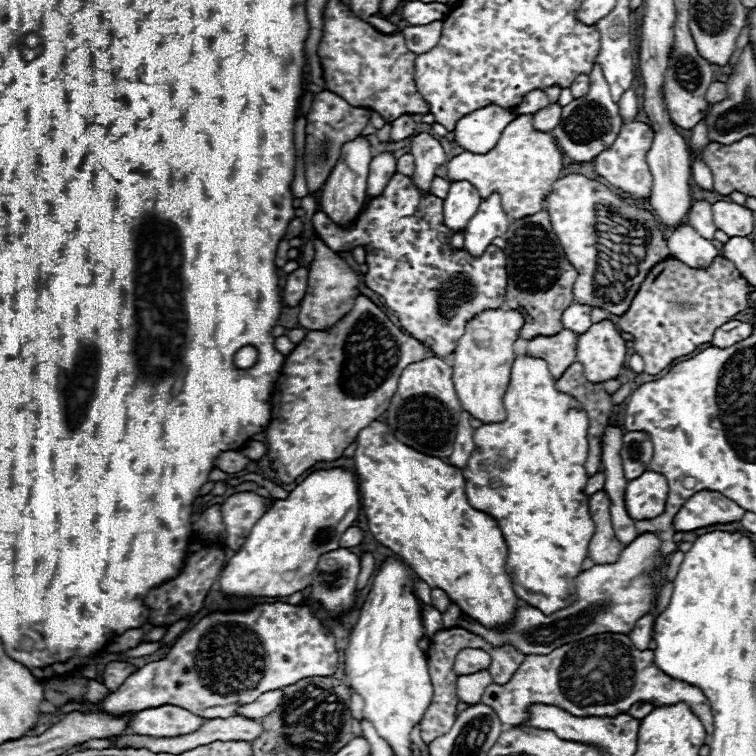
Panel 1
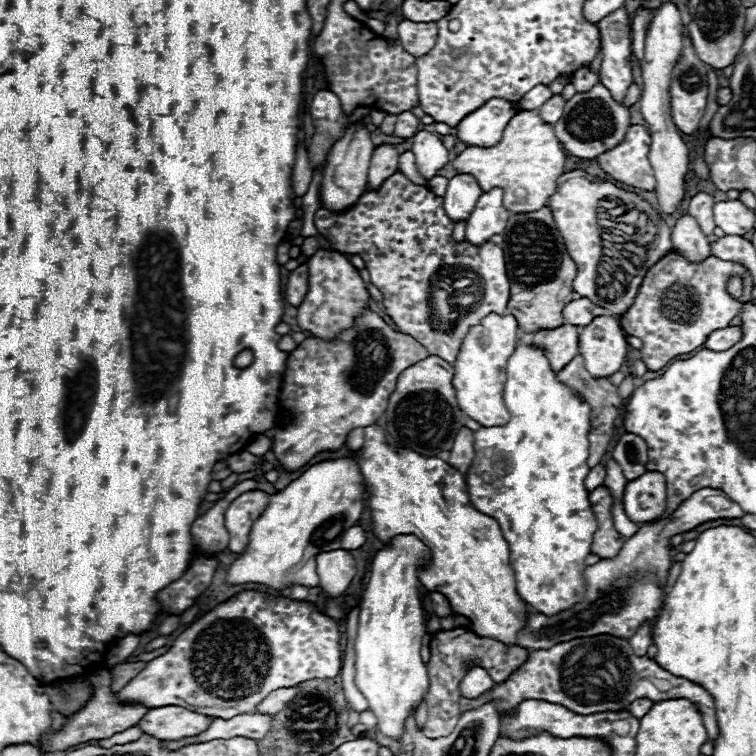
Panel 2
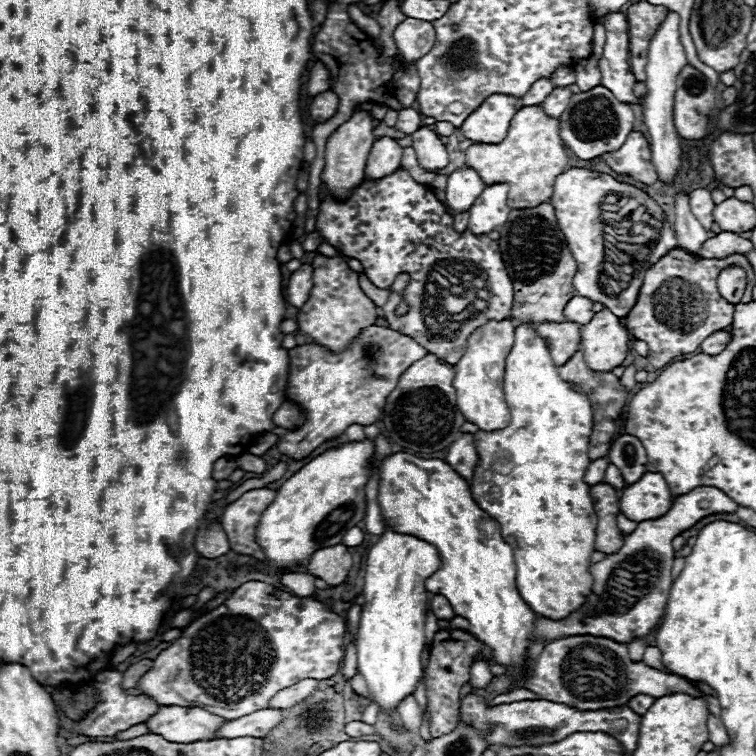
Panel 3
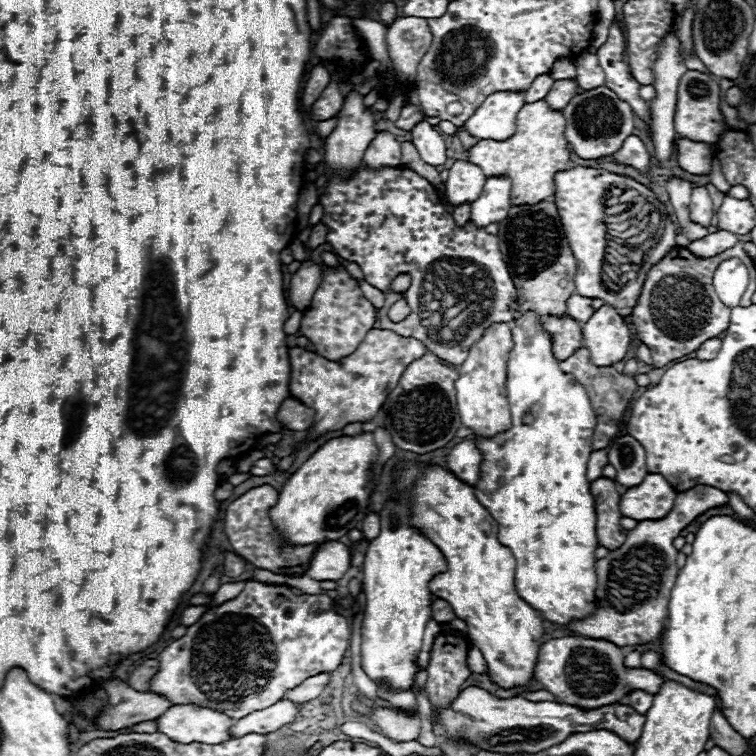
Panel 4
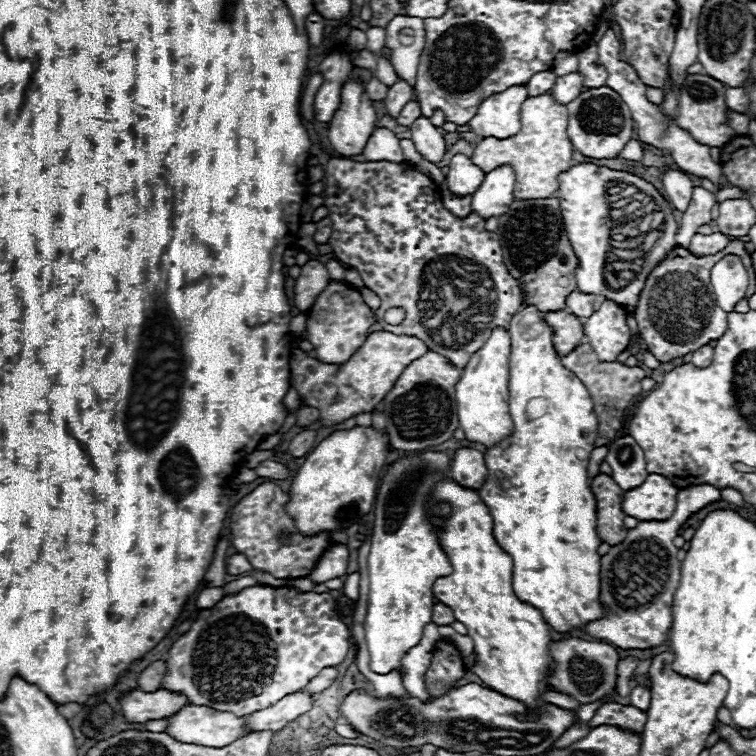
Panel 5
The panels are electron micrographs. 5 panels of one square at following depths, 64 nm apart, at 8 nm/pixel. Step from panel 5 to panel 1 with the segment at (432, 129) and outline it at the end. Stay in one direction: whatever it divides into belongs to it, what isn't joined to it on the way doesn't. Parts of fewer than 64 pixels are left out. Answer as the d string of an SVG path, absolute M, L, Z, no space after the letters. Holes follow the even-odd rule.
M428 132L416 134L412 138L412 150L410 152L412 152L414 164L416 164L412 180L414 180L414 184L420 190L428 192L430 190L430 182L436 176L434 174L436 168L440 168L448 160L448 156L446 156L442 144Z

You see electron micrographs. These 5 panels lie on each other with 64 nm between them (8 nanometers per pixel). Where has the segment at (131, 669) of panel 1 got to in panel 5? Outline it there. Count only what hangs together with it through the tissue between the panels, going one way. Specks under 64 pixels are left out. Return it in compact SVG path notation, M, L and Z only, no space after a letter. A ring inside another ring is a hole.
M158 660L138 676L138 684L144 692L156 692L162 688L162 676L166 676L166 662Z

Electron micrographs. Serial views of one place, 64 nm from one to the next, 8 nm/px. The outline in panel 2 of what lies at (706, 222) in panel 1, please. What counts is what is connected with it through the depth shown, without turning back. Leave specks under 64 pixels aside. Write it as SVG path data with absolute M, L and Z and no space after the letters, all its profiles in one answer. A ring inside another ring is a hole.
M698 192L696 196L692 196L690 204L688 204L690 216L694 216L698 220L704 234L712 234L712 230L716 226L712 220L712 206L714 206L714 198L706 192Z

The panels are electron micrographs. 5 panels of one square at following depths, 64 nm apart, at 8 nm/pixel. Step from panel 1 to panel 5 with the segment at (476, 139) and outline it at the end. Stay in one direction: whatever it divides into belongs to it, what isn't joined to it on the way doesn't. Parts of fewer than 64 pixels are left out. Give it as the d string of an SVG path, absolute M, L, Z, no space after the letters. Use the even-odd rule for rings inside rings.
M526 86L506 88L504 92L486 98L478 106L476 116L468 122L472 132L482 138L514 136L520 130L520 110L526 98Z

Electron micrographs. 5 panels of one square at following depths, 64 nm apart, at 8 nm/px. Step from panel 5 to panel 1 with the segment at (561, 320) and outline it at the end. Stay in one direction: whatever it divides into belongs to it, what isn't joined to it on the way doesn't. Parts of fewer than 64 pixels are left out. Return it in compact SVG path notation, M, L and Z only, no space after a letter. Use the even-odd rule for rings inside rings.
M566 328L554 336L536 336L528 342L528 354L544 358L548 362L550 374L560 378L562 372L576 360L576 340L578 336Z

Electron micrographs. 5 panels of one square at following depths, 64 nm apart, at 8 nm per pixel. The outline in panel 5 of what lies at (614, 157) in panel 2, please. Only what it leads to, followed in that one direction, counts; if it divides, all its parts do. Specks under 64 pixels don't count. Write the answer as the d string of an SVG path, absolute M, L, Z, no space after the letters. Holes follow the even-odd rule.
M630 140L624 150L620 152L620 158L626 158L626 160L634 160L634 162L640 162L642 160L642 146L638 140Z

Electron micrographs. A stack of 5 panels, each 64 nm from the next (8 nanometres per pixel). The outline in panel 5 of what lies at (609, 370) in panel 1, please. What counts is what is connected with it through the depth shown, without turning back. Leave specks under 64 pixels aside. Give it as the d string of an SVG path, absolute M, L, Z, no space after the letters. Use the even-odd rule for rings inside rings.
M604 300L602 306L584 322L584 334L592 346L592 350L598 354L602 362L612 362L618 358L618 354L628 346L630 340L630 328L628 328L628 312L616 304L614 300Z

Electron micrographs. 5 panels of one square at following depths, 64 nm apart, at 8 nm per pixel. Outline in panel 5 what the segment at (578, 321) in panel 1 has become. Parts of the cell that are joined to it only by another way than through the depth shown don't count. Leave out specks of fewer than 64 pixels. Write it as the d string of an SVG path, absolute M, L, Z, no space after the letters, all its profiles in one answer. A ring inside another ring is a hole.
M580 290L572 292L568 298L566 298L566 310L570 314L576 314L578 318L588 318L594 310L592 310L592 304L598 300L598 296L594 294L584 294Z

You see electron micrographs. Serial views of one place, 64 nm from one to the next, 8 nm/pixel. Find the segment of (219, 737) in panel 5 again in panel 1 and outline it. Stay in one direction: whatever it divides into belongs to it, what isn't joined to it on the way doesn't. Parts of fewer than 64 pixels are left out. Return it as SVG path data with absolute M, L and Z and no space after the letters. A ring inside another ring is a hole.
M164 704L158 708L140 710L128 724L128 732L154 738L174 738L196 732L204 722L206 718L202 716L186 712L184 708L174 708L170 704Z

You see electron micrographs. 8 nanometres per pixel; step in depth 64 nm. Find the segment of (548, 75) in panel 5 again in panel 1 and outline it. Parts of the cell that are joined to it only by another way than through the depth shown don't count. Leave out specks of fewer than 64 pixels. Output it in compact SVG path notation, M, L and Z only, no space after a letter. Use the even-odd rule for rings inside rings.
M534 90L534 92L528 92L524 98L522 98L522 104L518 104L514 108L516 114L534 114L538 112L540 108L546 108L548 106L548 96L544 90Z

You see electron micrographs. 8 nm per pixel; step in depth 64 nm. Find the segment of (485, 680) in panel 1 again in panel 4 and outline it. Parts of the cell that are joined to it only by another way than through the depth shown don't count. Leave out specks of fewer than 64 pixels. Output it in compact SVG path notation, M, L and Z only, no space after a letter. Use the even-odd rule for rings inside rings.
M476 646L470 648L466 662L468 662L468 668L472 672L478 672L478 674L484 674L486 672L486 662L484 662L484 658L482 658L482 654L480 654L480 650Z

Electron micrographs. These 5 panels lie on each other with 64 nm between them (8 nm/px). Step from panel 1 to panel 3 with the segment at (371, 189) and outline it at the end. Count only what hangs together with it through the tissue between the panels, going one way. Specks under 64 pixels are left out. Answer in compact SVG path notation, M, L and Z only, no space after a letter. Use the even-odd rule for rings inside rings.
M382 136L374 140L366 160L366 176L382 178L386 174L392 174L394 170L400 168L400 158L402 158L402 148L394 138Z

